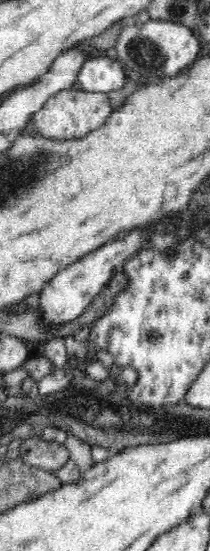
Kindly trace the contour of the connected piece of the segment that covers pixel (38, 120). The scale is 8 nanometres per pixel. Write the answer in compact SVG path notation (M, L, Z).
M69 88L53 94L45 107L35 116L35 131L45 138L69 138L77 140L98 130L114 110L107 94Z

